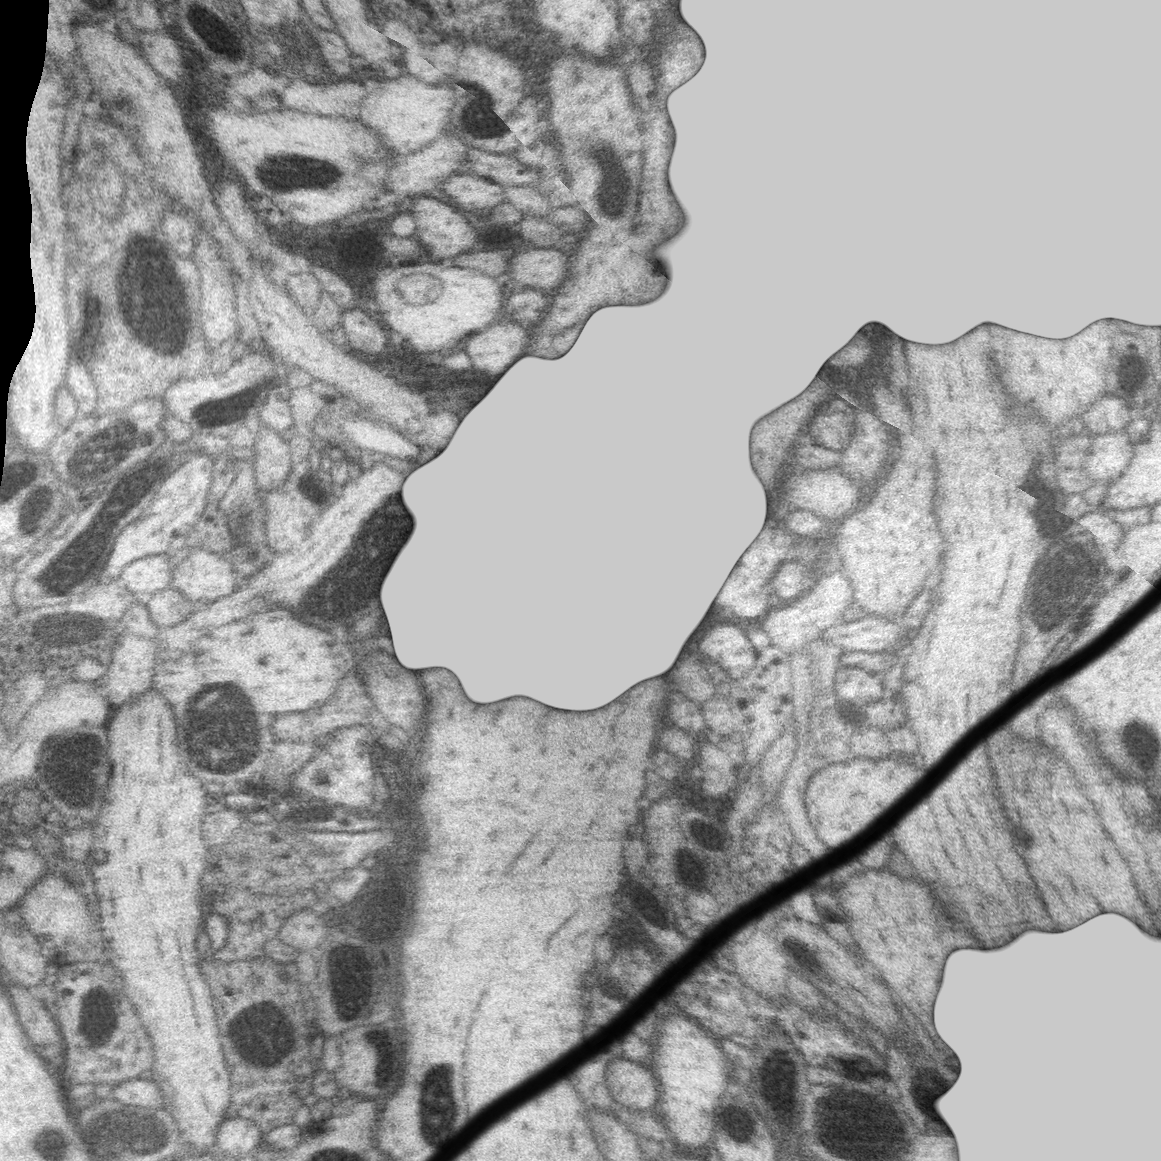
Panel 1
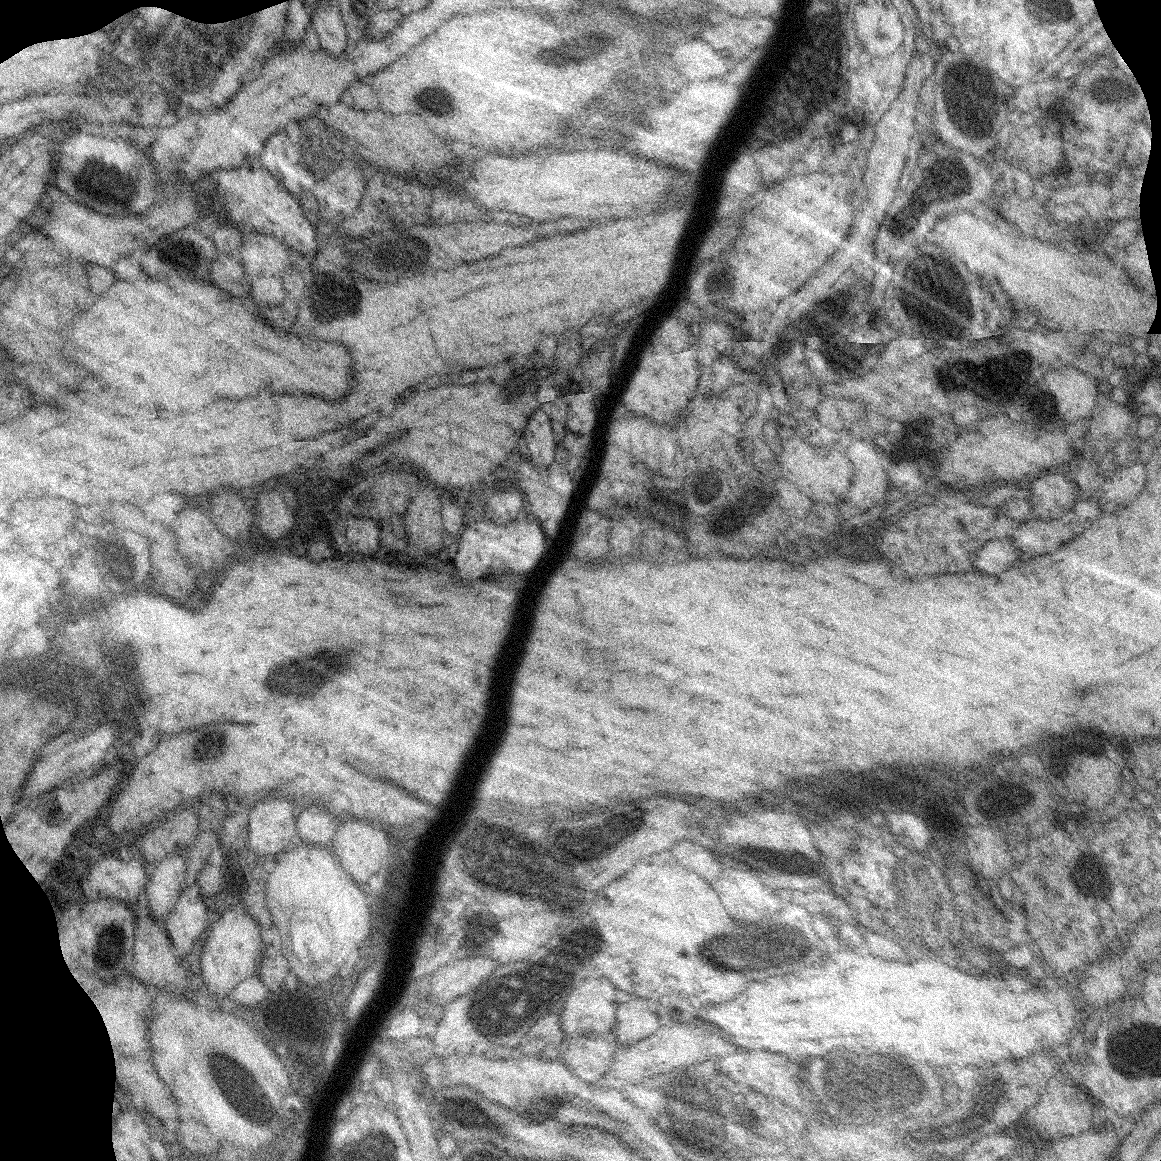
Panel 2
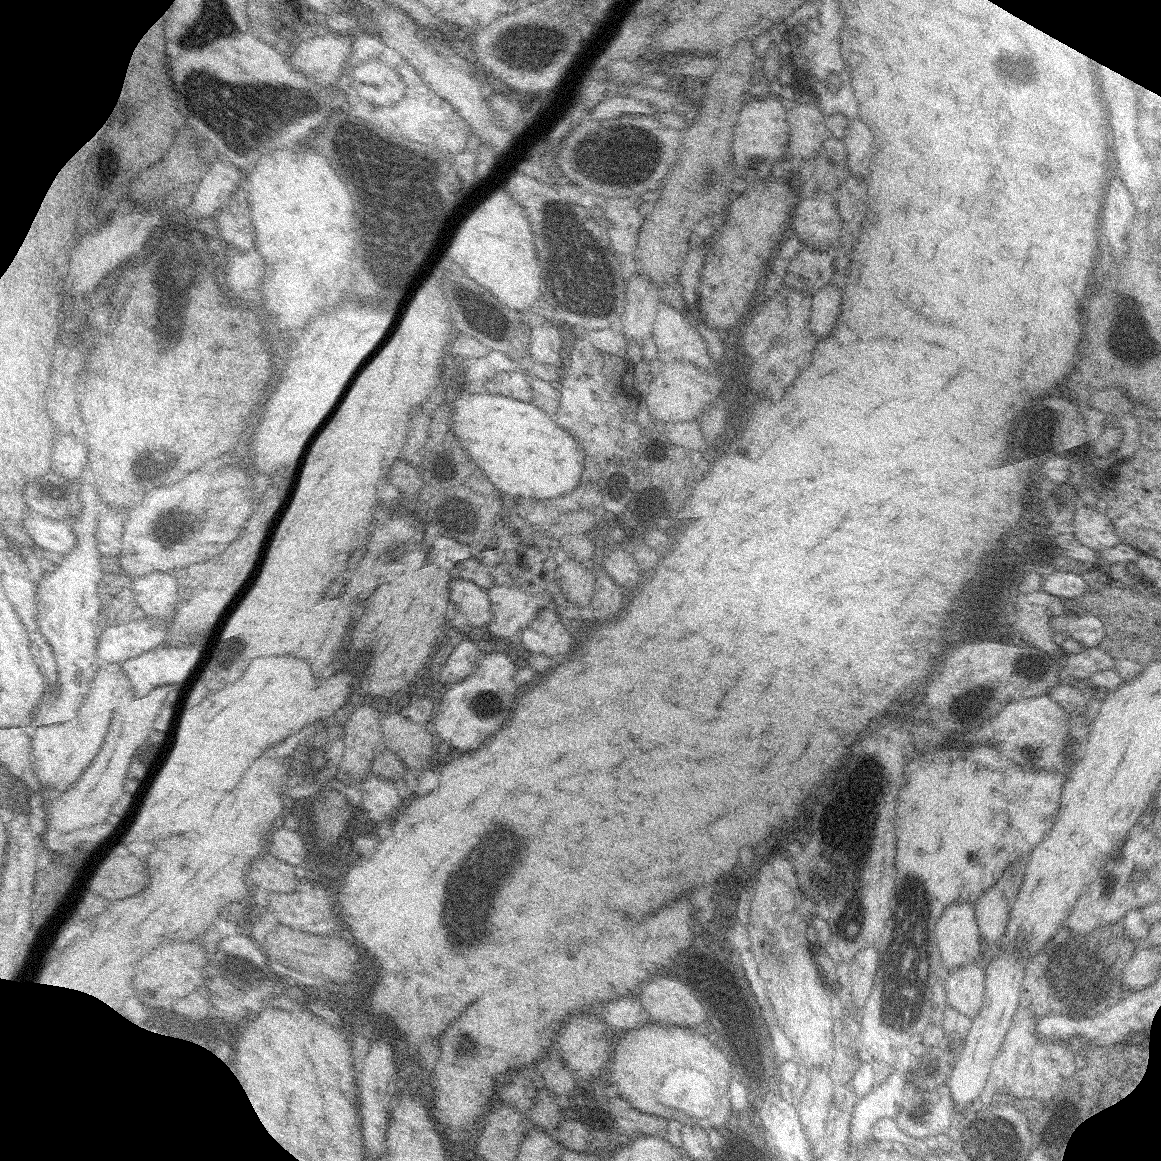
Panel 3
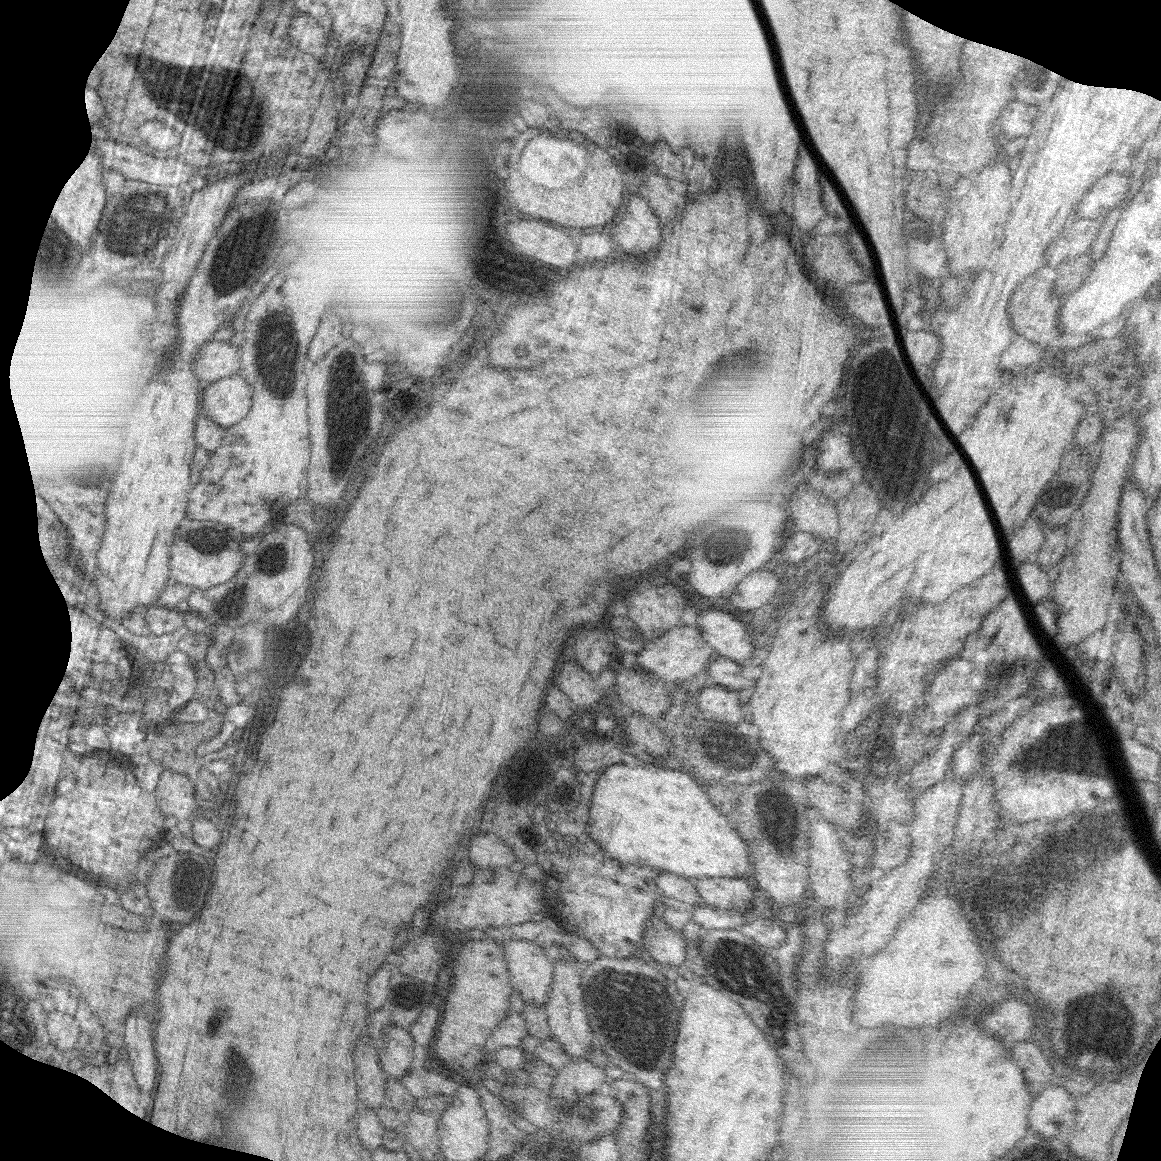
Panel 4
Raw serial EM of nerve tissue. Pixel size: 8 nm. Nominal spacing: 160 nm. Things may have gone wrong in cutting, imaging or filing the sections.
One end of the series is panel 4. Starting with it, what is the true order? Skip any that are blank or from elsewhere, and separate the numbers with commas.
4, 3, 2, 1

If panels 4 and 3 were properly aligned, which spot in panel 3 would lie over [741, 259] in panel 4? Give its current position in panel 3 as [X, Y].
[474, 989]

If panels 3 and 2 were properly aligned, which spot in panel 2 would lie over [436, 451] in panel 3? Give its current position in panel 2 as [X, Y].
[619, 337]

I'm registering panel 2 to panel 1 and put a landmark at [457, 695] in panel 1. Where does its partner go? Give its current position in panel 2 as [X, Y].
[644, 760]

